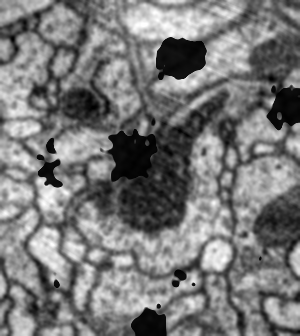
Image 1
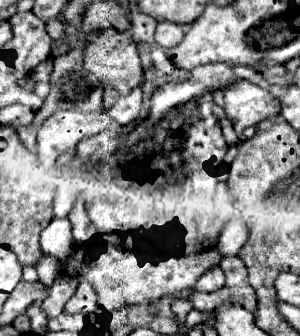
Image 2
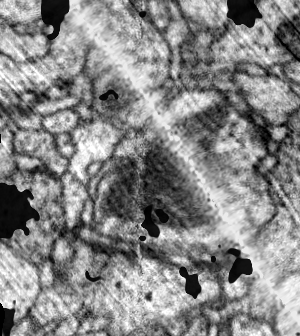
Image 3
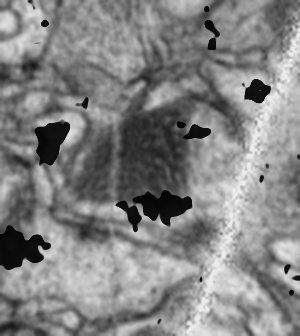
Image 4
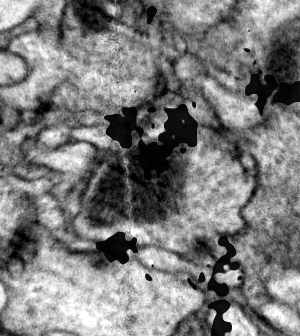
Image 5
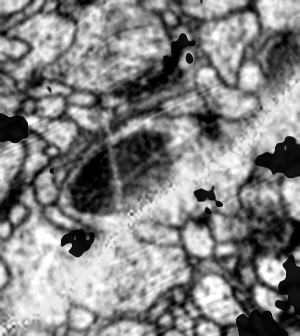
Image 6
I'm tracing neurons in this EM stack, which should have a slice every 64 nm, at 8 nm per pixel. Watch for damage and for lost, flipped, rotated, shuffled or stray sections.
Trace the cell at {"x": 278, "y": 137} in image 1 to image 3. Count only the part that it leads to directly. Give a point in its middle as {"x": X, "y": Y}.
{"x": 271, "y": 95}

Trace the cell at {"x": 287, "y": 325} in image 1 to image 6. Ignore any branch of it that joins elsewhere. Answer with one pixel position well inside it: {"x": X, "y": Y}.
{"x": 276, "y": 271}

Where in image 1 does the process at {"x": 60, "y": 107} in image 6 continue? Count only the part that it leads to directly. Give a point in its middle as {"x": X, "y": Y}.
{"x": 18, "y": 129}

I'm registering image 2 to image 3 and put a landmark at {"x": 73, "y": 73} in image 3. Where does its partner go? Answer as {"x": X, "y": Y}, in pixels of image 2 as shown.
{"x": 35, "y": 63}

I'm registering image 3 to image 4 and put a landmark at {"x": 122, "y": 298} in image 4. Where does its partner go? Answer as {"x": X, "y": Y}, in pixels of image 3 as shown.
{"x": 151, "y": 316}

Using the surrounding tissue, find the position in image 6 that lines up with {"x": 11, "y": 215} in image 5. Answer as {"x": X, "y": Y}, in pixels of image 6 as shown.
{"x": 7, "y": 176}

